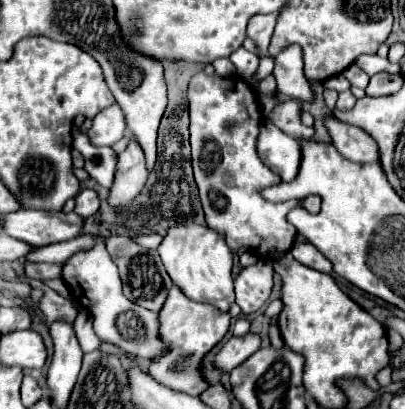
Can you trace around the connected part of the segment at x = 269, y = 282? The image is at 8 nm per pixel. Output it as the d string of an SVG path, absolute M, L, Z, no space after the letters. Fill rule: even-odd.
M259 260L257 264L243 268L235 278L235 296L243 314L251 314L267 302L273 286L271 260Z

